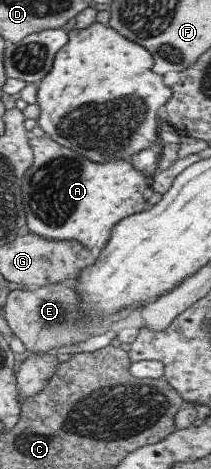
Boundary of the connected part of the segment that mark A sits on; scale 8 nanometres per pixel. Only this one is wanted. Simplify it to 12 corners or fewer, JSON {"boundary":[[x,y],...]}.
{"boundary":[[28,139],[28,230],[98,252],[144,211],[149,179]]}

